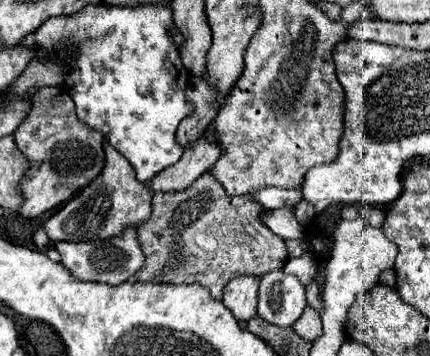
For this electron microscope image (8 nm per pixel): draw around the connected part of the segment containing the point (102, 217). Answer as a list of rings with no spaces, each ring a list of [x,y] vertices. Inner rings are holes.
[[[105,140],[105,166],[101,174],[85,186],[75,200],[69,200],[59,212],[55,212],[47,222],[45,230],[53,242],[57,240],[109,240],[121,236],[125,228],[137,228],[151,216],[151,190],[137,182],[133,166],[129,160],[119,154],[109,140]]]

